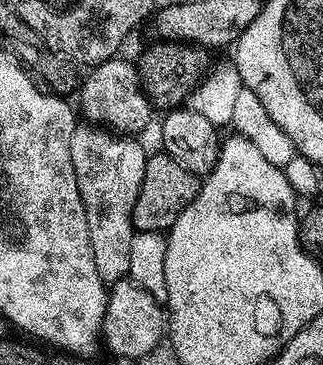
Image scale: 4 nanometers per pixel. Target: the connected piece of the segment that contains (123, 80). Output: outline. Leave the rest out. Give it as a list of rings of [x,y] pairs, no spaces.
[[[114,57],[96,64],[89,76],[84,76],[79,87],[81,107],[85,110],[84,118],[89,121],[107,124],[119,133],[133,135],[141,133],[145,126],[153,119],[155,108],[145,95],[144,85],[141,83],[141,72],[136,62]]]

